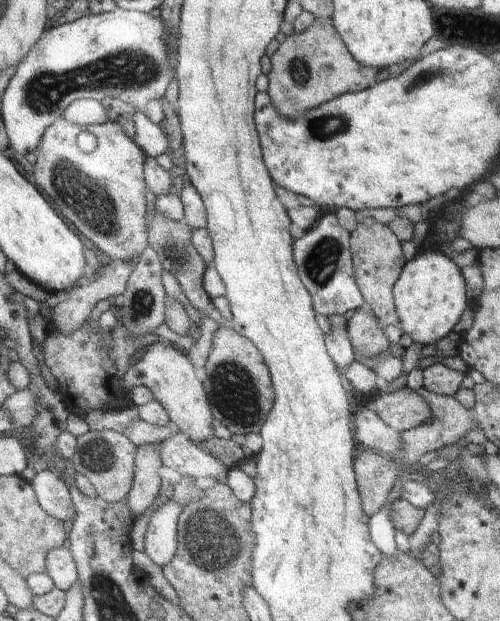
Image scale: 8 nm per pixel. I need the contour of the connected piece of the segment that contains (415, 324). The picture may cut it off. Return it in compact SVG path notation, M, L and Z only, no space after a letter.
M436 250L419 251L406 261L394 280L391 294L401 333L406 334L412 343L422 346L435 344L449 334L466 306L461 270L452 262L452 256Z

